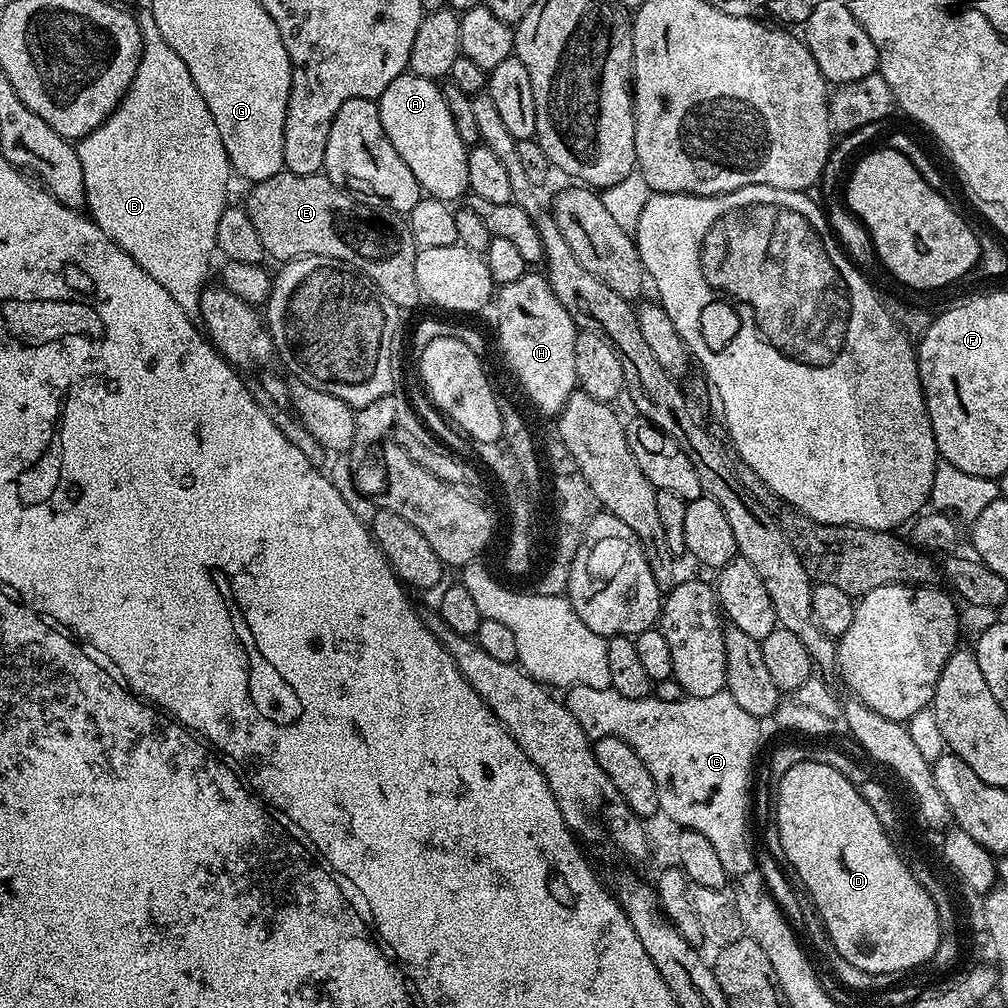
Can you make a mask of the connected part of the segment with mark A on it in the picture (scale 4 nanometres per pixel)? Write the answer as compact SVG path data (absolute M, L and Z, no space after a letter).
M409 70L386 86L384 93L378 97L378 103L382 130L386 130L390 146L398 150L398 158L410 166L410 174L414 174L420 183L421 193L445 202L456 202L460 195L463 197L469 191L469 149L454 126L454 118L450 118L450 106L444 97L443 87L437 81L422 78Z

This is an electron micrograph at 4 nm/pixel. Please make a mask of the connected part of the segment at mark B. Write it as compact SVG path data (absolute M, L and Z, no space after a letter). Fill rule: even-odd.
M147 6L141 8L141 12L135 13L142 34L142 54L138 62L138 70L126 94L120 99L120 105L94 131L83 136L81 140L75 141L78 162L82 162L82 182L86 182L84 203L87 215L100 227L102 234L106 234L106 238L122 246L122 250L126 250L126 254L130 254L130 258L134 258L134 262L138 262L138 266L142 266L142 270L146 270L146 274L150 274L154 282L160 283L168 291L170 298L174 298L174 302L182 306L182 310L186 310L189 318L196 318L200 314L200 299L209 283L208 267L212 264L212 252L217 251L218 218L222 218L225 208L230 204L228 200L230 165L226 158L226 146L222 146L222 138L218 135L218 126L214 126L214 114L210 114L202 94L198 94L198 86L194 86L194 78L190 78L190 70L186 70L186 62L182 62L182 58L178 58L178 53L166 43L166 38L162 38L158 30L158 22L154 22L152 9Z

